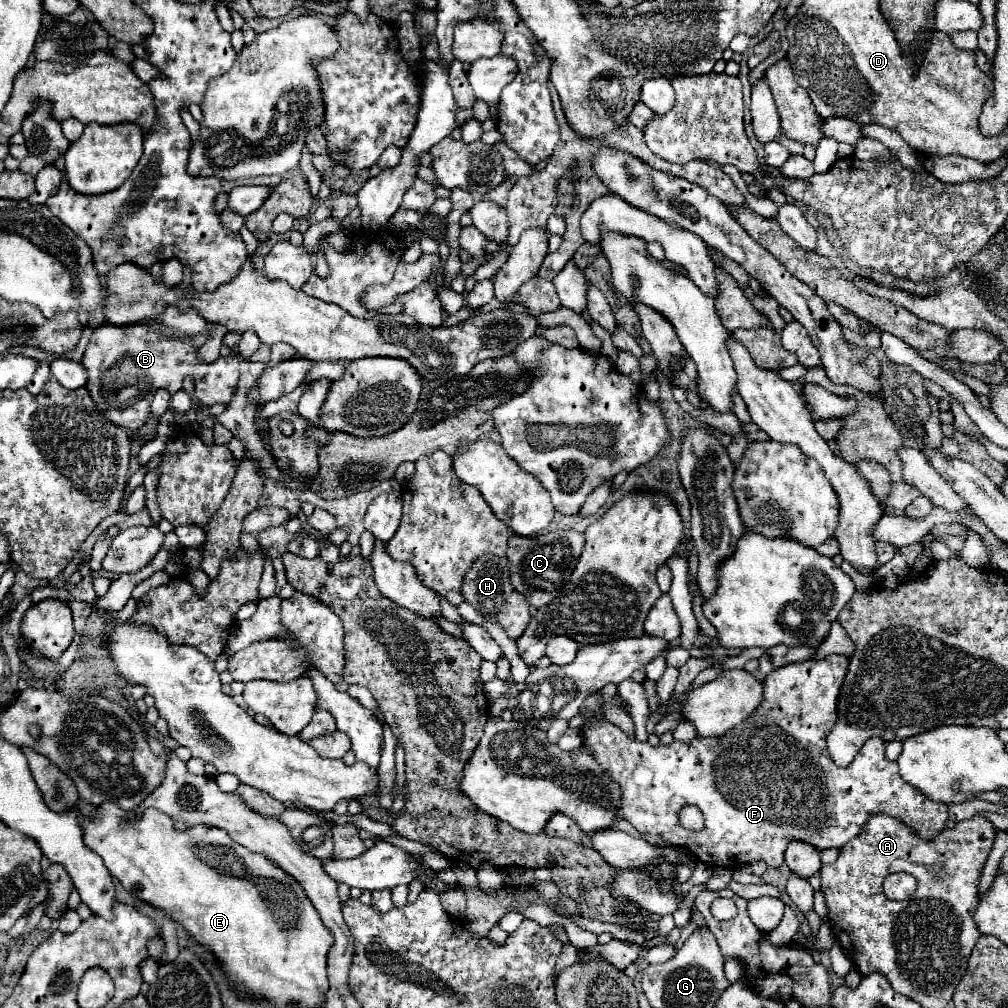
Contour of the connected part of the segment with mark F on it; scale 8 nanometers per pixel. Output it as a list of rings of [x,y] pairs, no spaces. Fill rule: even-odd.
[[[832,654],[824,660],[804,660],[804,662],[796,662],[796,664],[788,664],[784,668],[778,668],[776,672],[768,674],[768,678],[764,680],[764,700],[760,704],[760,710],[752,712],[752,716],[748,718],[748,722],[744,722],[742,726],[728,731],[728,734],[724,734],[722,738],[694,738],[690,744],[682,744],[682,742],[674,742],[672,746],[650,746],[650,744],[642,744],[638,740],[630,740],[618,726],[610,724],[604,716],[602,716],[602,696],[600,694],[592,694],[584,700],[582,704],[582,710],[590,710],[594,712],[594,720],[590,724],[586,724],[582,730],[584,730],[584,742],[594,750],[594,756],[596,760],[600,760],[600,764],[604,766],[604,770],[620,782],[620,786],[624,788],[624,804],[622,804],[622,812],[624,812],[624,818],[642,834],[656,834],[656,836],[662,836],[664,840],[668,840],[672,846],[678,846],[678,848],[684,848],[688,852],[692,852],[700,862],[704,862],[706,866],[712,866],[712,868],[738,868],[738,866],[744,866],[744,864],[752,864],[756,860],[764,860],[768,866],[772,868],[778,868],[784,864],[784,852],[786,852],[786,846],[790,842],[806,842],[810,846],[814,846],[816,850],[826,850],[826,848],[834,848],[834,850],[842,850],[844,844],[848,840],[852,840],[856,834],[860,834],[866,818],[874,812],[890,812],[894,818],[902,820],[908,828],[912,828],[912,832],[916,836],[920,836],[922,840],[932,840],[936,838],[944,828],[946,828],[946,820],[948,820],[948,806],[946,804],[928,804],[928,800],[924,800],[924,796],[920,796],[920,792],[916,792],[916,788],[908,788],[908,784],[904,784],[904,780],[900,780],[900,774],[898,774],[898,764],[896,762],[890,762],[886,756],[884,756],[884,750],[886,750],[886,742],[882,738],[870,738],[864,742],[864,746],[860,748],[860,752],[856,754],[854,762],[846,768],[838,768],[830,754],[824,756],[826,752],[826,734],[832,730],[834,722],[836,722],[836,712],[838,712],[838,696],[840,696],[840,688],[842,688],[842,682],[844,682],[844,676],[848,672],[848,658],[846,656],[840,656],[840,654]],[[684,806],[696,806],[700,808],[700,812],[704,814],[704,820],[706,820],[706,826],[700,830],[700,832],[692,832],[692,830],[686,830],[680,820],[678,820],[678,812],[680,808]]]

